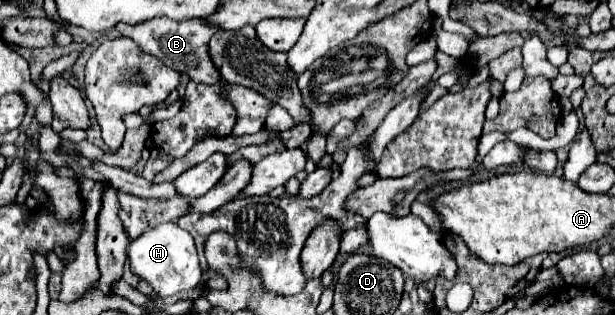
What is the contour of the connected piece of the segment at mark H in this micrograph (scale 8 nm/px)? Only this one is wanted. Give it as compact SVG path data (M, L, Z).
M169 222L141 234L141 238L131 242L129 258L131 258L131 270L139 278L147 280L157 296L175 296L183 290L197 288L201 282L201 266L195 240L177 222Z

